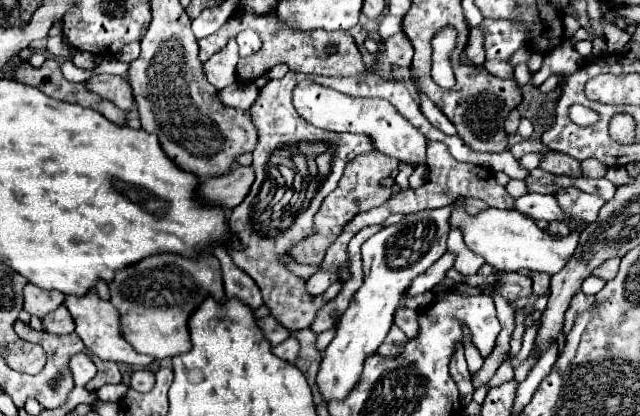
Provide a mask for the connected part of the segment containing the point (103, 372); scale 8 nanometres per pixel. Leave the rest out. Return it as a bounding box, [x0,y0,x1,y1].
[85,355,121,389]

